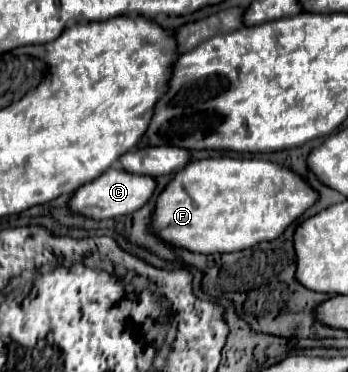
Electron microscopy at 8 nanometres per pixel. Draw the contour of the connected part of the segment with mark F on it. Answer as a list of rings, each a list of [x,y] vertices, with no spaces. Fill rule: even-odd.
[[[213,156],[187,164],[157,198],[153,232],[201,254],[223,254],[279,238],[289,224],[319,202],[319,192],[283,164],[259,158]]]

